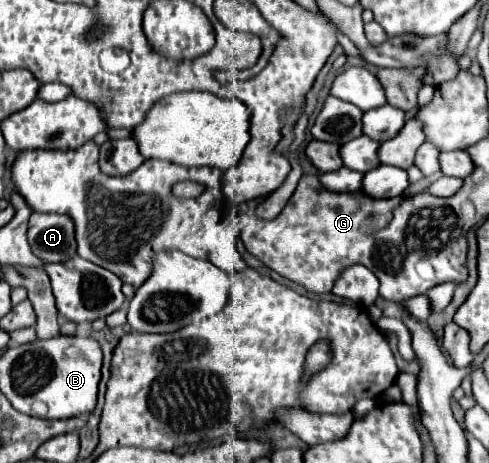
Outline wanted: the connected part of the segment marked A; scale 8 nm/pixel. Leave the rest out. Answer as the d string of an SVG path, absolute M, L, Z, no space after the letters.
M34 212L30 216L28 242L32 252L44 262L66 262L78 254L74 222L66 214Z

